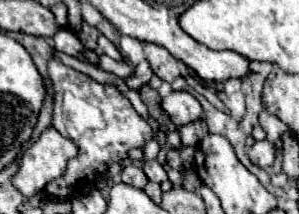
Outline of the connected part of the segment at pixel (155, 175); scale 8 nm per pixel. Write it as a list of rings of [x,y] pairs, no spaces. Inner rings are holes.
[[[150,160],[150,162],[144,162],[144,174],[148,176],[148,180],[150,182],[158,182],[158,184],[162,184],[164,180],[168,180],[168,176],[166,176],[166,172],[164,172],[164,168],[156,162],[156,160]]]

